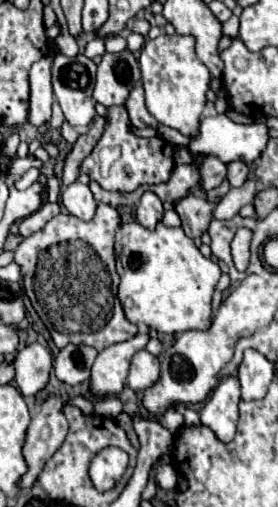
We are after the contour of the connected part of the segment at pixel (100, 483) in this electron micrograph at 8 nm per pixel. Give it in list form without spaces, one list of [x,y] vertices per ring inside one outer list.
[[[106,447],[102,449],[90,465],[90,477],[98,491],[106,491],[106,487],[114,487],[122,473],[126,471],[128,455],[118,447]]]

